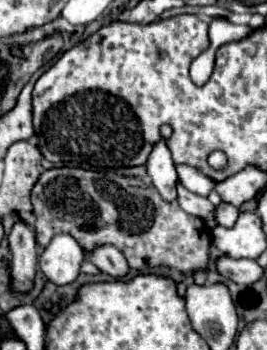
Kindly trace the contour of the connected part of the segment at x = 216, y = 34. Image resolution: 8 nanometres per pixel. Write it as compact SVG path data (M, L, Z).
M212 19L210 23L210 43L212 47L220 47L220 45L226 45L226 43L232 43L232 41L240 41L244 39L246 35L250 35L250 27L248 25L236 25L236 23L230 23L228 19Z

